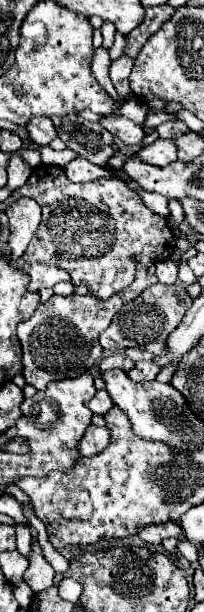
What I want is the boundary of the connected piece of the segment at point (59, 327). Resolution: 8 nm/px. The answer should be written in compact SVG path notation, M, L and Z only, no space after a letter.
M137 265L139 279L135 279L127 289L121 293L115 293L109 299L97 299L95 295L67 295L59 297L53 295L47 303L41 303L35 313L17 325L17 335L23 347L23 371L21 375L29 385L33 385L37 391L45 389L47 383L59 381L59 379L71 379L87 373L103 355L99 345L99 333L105 331L113 319L113 315L123 307L123 303L129 303L141 291L153 283L157 283L155 275L147 273L147 267Z

